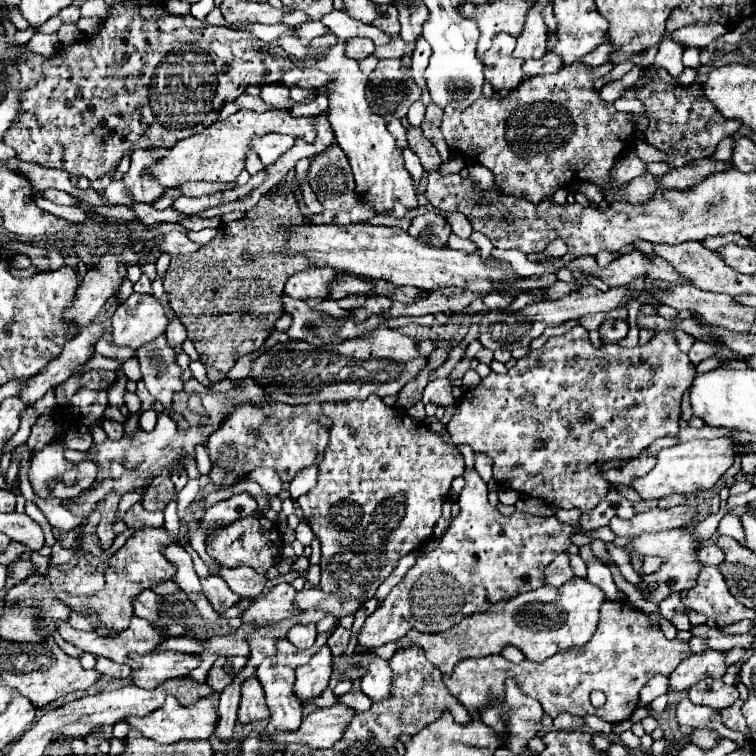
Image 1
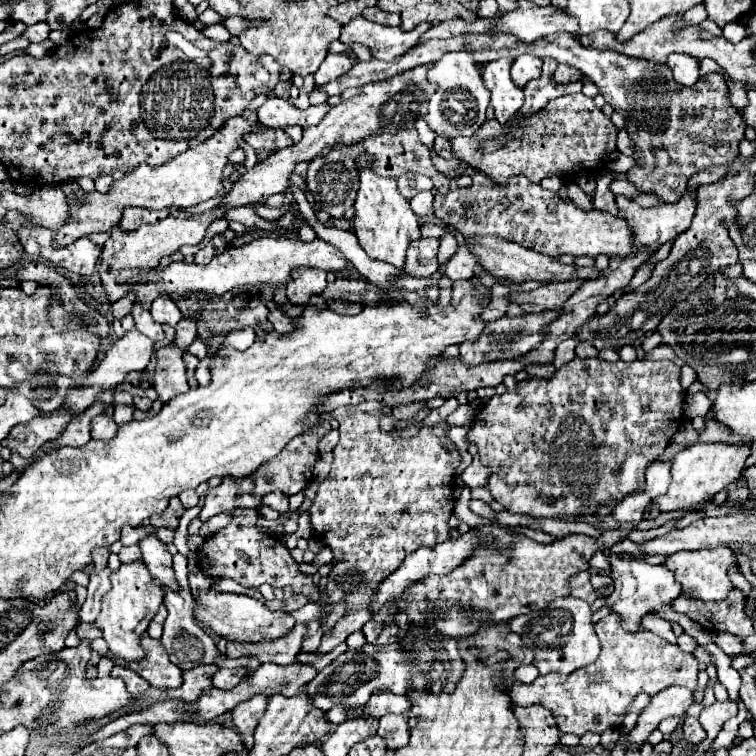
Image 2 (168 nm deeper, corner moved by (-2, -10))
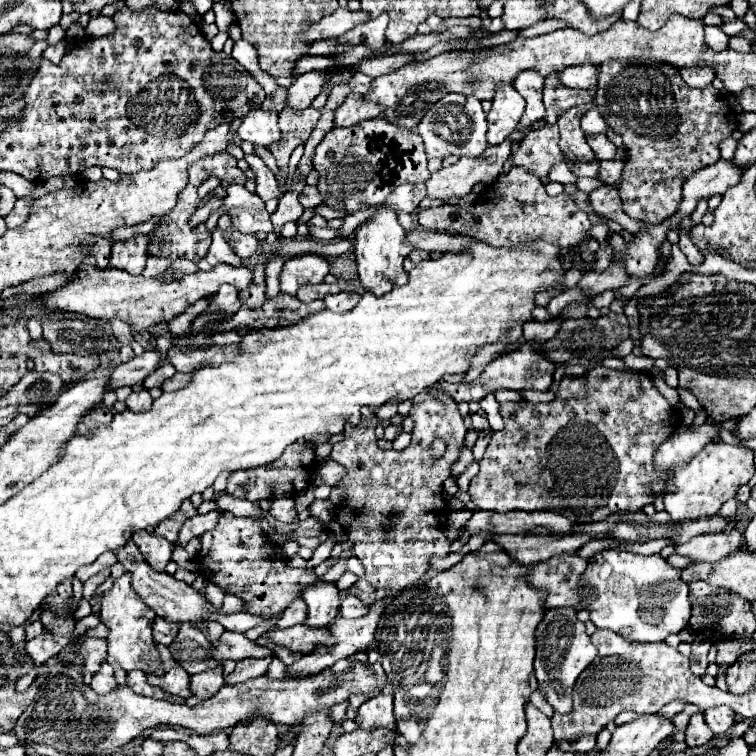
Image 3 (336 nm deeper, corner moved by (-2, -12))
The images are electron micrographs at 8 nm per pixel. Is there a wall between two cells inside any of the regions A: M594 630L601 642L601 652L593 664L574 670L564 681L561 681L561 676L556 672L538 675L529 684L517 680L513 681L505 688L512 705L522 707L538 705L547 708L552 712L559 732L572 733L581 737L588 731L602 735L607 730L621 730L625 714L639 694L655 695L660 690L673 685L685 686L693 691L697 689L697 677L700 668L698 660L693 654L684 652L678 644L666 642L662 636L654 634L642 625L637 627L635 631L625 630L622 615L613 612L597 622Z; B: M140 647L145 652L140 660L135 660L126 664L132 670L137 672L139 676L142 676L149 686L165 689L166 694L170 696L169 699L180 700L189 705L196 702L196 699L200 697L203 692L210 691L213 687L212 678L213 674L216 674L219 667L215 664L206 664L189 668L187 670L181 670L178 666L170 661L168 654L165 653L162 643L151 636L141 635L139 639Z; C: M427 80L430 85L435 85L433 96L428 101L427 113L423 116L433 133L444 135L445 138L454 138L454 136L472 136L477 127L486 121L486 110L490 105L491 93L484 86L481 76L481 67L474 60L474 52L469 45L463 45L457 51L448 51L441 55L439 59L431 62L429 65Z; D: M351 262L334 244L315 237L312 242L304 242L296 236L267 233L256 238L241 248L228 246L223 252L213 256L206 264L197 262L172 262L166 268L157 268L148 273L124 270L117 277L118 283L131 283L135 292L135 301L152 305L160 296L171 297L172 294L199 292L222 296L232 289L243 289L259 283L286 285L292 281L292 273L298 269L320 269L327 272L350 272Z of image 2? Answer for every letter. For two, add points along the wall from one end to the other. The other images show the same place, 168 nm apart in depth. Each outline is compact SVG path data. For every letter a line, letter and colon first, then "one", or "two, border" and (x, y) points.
A: one
B: two, border (181, 670), (182, 681), (180, 684), (176, 687), (165, 689)
C: one
D: one

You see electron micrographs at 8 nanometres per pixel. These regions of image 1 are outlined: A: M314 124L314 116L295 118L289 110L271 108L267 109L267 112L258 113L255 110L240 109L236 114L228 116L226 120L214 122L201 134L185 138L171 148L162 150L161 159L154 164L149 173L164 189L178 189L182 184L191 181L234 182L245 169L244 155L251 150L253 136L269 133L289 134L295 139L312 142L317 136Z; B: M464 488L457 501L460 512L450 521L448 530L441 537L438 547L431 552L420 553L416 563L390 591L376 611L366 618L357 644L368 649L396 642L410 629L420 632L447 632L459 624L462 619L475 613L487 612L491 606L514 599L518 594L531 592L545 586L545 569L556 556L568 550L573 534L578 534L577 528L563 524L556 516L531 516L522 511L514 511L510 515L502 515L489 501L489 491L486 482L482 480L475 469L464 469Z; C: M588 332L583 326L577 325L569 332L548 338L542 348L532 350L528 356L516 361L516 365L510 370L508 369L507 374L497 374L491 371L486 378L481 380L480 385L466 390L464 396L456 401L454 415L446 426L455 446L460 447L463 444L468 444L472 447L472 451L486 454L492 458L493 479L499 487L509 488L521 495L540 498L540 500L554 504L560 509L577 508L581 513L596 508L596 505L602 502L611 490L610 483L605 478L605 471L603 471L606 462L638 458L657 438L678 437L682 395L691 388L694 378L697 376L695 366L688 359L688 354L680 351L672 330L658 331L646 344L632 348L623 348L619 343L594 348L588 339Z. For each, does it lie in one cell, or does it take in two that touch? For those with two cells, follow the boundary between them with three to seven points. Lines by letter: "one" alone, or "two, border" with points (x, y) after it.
A: one
B: one
C: one

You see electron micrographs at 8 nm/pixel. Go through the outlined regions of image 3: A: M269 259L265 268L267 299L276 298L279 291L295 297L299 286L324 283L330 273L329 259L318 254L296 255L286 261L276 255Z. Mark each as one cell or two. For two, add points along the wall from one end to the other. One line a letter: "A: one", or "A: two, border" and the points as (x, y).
A: two, border (285, 261), (278, 275), (278, 285), (281, 290)

